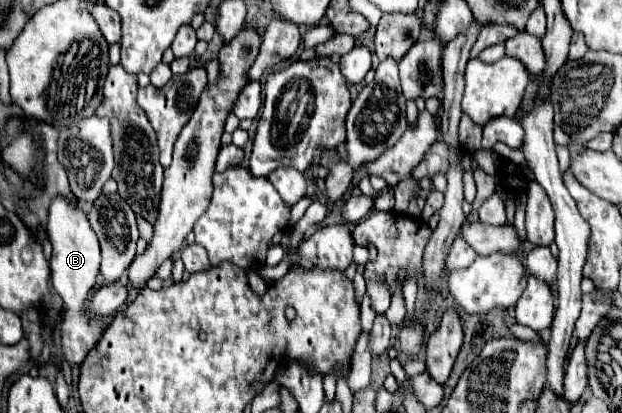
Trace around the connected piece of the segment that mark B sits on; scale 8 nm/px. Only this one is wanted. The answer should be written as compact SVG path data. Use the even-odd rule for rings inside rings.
M55 196L49 206L49 216L47 216L47 232L49 240L53 244L53 254L51 254L51 280L53 288L57 294L63 298L63 312L65 320L61 324L61 336L63 336L63 350L65 358L71 366L77 366L83 362L87 356L87 350L95 346L103 332L103 324L99 318L91 318L87 314L87 296L91 288L97 282L99 274L99 240L95 238L95 232L91 230L91 222L87 218L87 212L79 208L77 202L73 202L67 196Z

